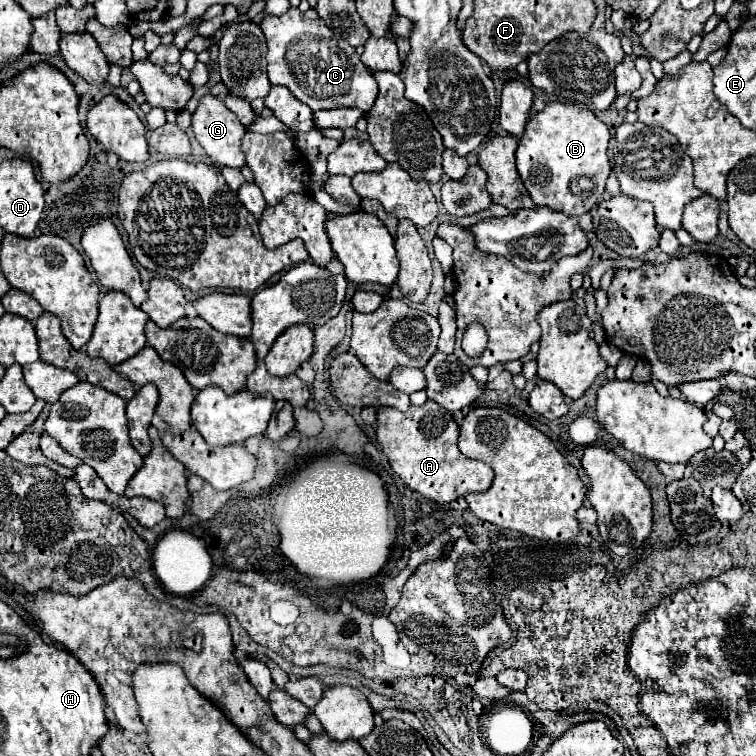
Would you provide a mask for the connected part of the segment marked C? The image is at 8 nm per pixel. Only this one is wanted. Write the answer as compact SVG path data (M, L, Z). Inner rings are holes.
M289 8L281 16L265 18L261 30L269 46L267 74L271 84L289 88L291 94L311 110L355 106L367 112L373 106L379 92L377 80L361 64L355 48L345 40L337 40L315 10L301 14L297 8Z

